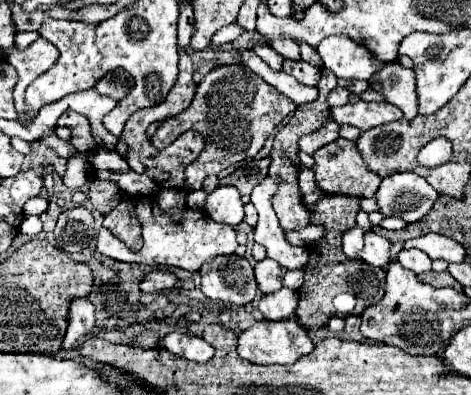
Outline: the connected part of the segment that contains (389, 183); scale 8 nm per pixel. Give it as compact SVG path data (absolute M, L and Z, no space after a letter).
M392 174L382 180L376 200L378 212L398 216L408 224L424 218L432 210L438 192L418 174Z

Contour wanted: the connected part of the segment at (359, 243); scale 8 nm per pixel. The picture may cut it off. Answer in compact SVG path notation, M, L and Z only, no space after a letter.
M354 226L350 230L344 232L342 236L342 250L348 258L356 258L360 254L360 250L364 248L364 230L360 226Z

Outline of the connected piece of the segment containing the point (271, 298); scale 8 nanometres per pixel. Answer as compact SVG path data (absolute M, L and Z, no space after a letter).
M282 288L278 292L262 296L258 310L266 320L284 320L294 316L296 306L298 306L298 294L288 288Z

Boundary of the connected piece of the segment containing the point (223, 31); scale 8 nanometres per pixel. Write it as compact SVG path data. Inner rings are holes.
M238 24L224 26L224 28L220 28L220 32L216 32L216 36L212 36L210 44L212 44L212 48L220 48L220 46L224 46L224 44L228 44L228 42L236 40L242 32L244 32L244 28L242 28L242 26L238 26Z

